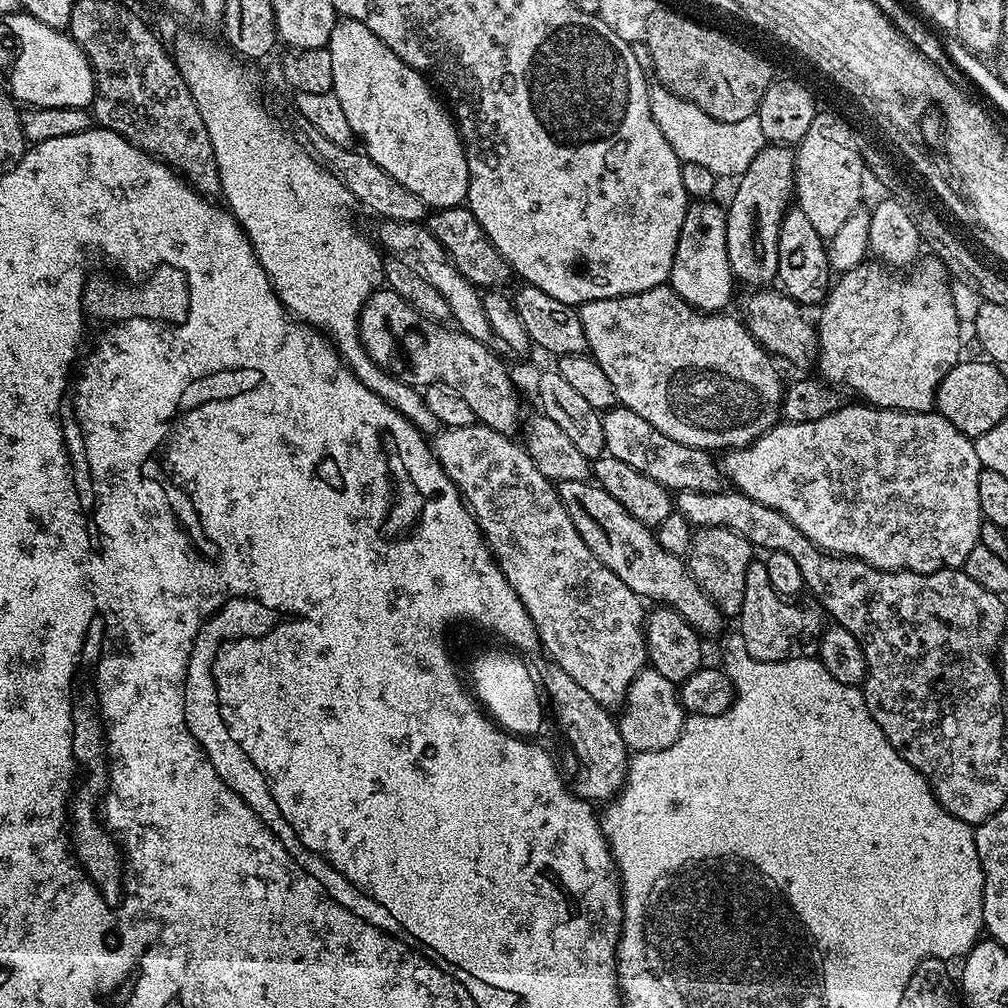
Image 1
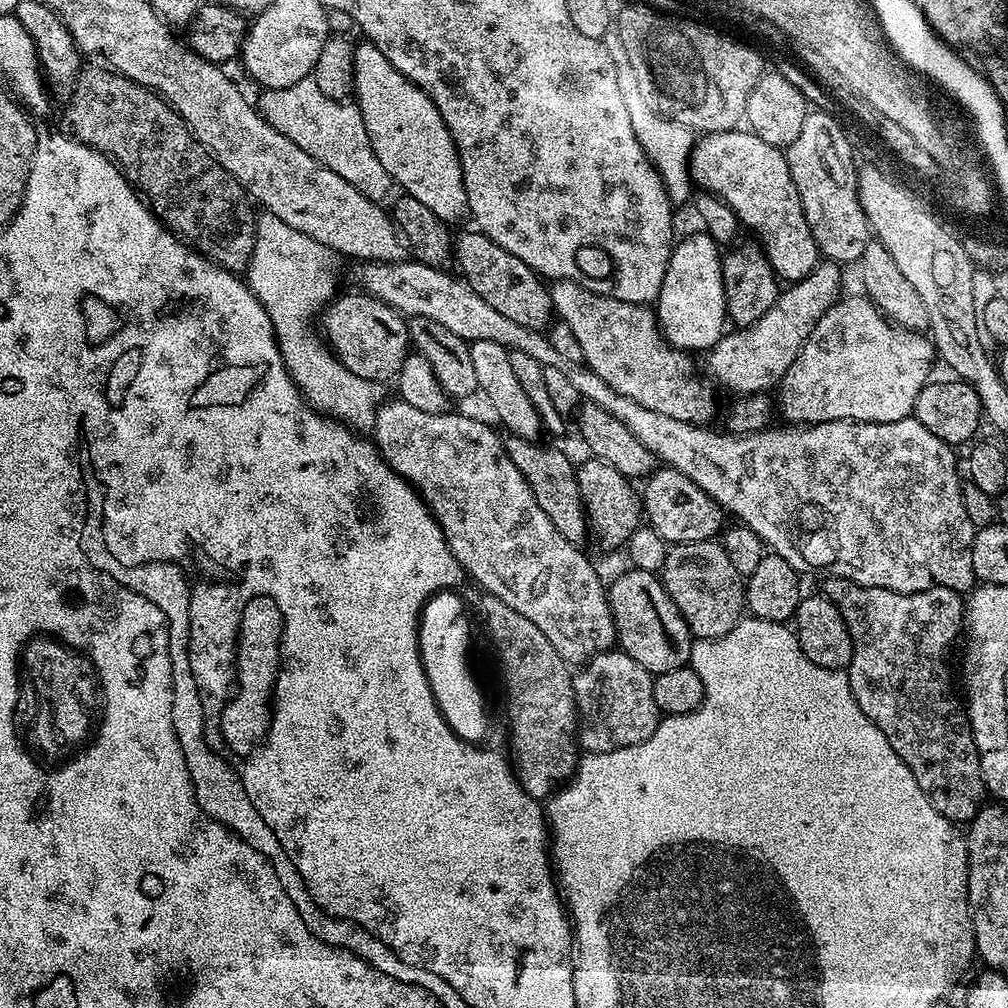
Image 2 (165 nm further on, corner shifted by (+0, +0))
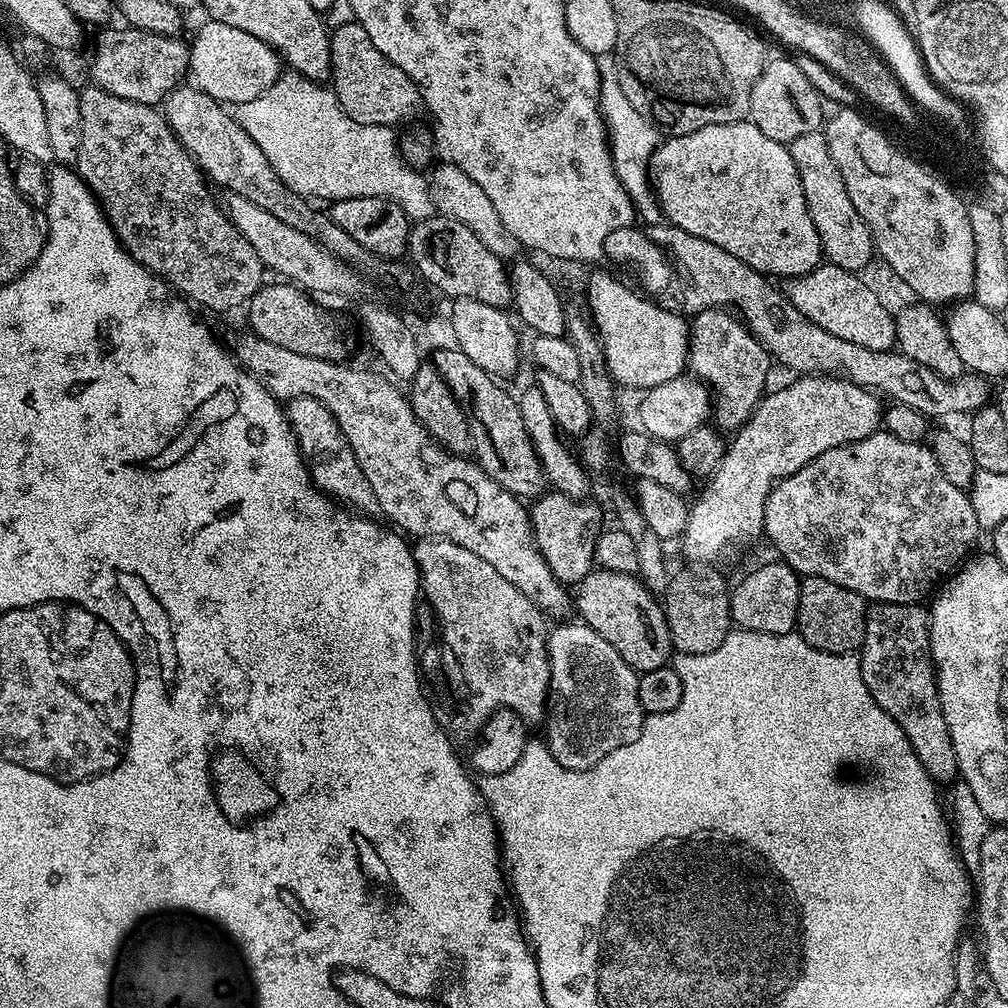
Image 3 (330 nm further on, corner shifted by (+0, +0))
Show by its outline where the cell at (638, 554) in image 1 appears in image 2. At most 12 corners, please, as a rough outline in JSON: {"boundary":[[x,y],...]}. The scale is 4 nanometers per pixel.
{"boundary":[[512,434],[504,449],[558,534],[589,539],[577,465]]}

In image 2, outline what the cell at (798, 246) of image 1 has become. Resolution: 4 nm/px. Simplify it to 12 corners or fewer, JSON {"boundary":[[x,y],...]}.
{"boundary":[[750,130],[692,150],[697,189],[798,282],[821,254],[787,155]]}

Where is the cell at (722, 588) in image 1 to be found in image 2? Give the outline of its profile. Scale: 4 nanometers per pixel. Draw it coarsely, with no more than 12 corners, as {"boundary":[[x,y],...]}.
{"boundary":[[719,539],[671,545],[662,569],[695,639],[745,615]]}

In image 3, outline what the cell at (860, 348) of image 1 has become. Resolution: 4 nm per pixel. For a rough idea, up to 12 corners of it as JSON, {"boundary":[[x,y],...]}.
{"boundary":[[800,374],[731,437],[688,510],[685,561],[764,536],[778,481],[882,424],[877,393]]}

